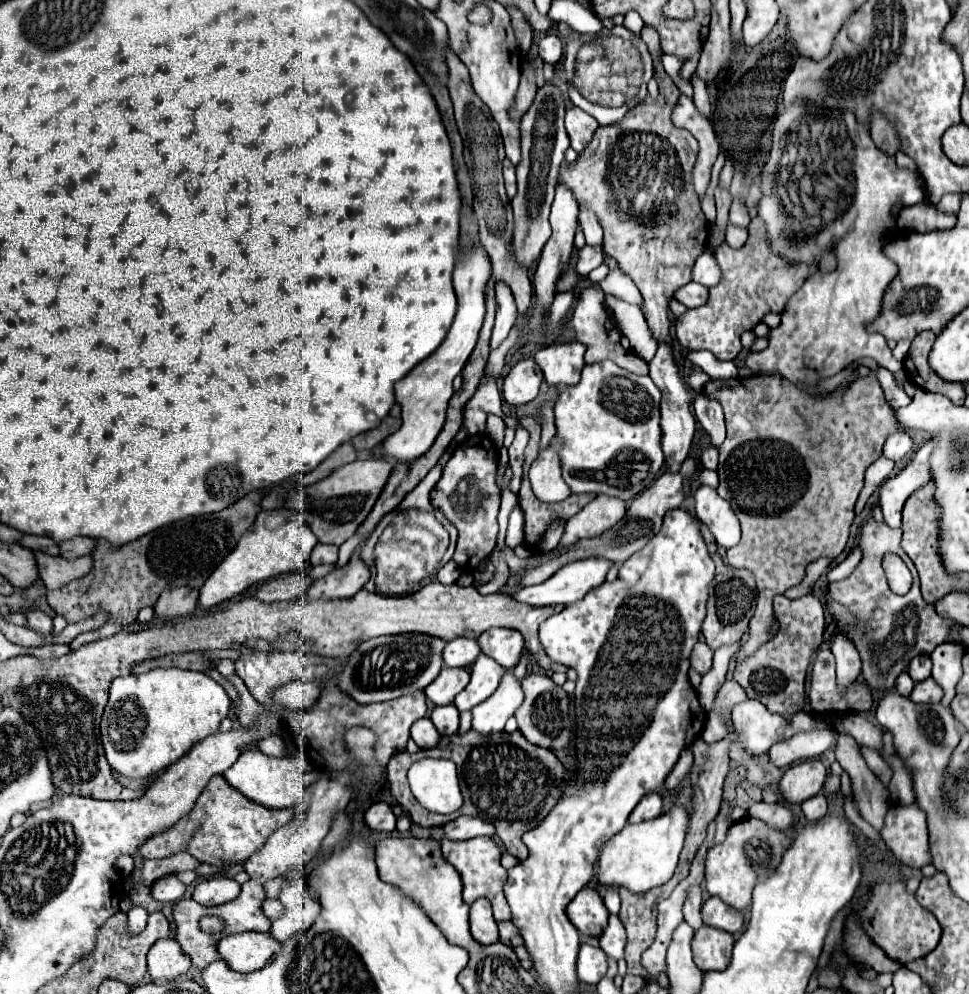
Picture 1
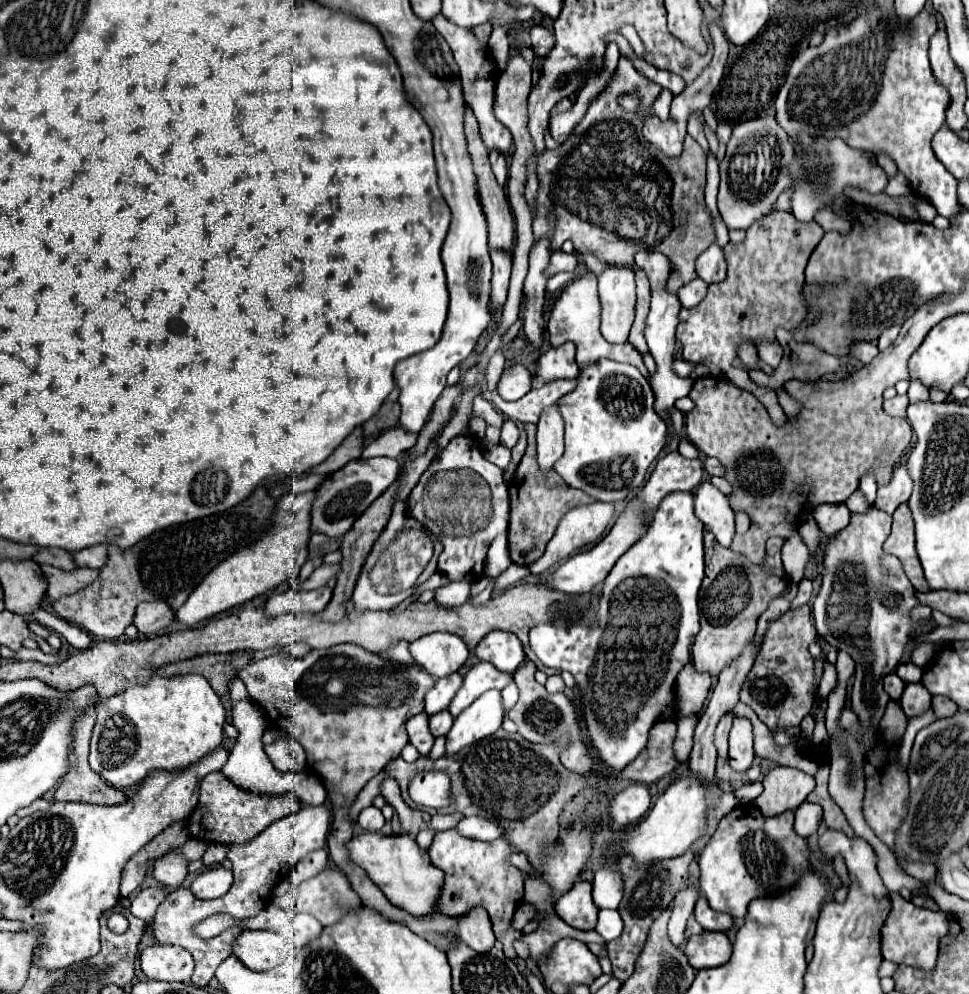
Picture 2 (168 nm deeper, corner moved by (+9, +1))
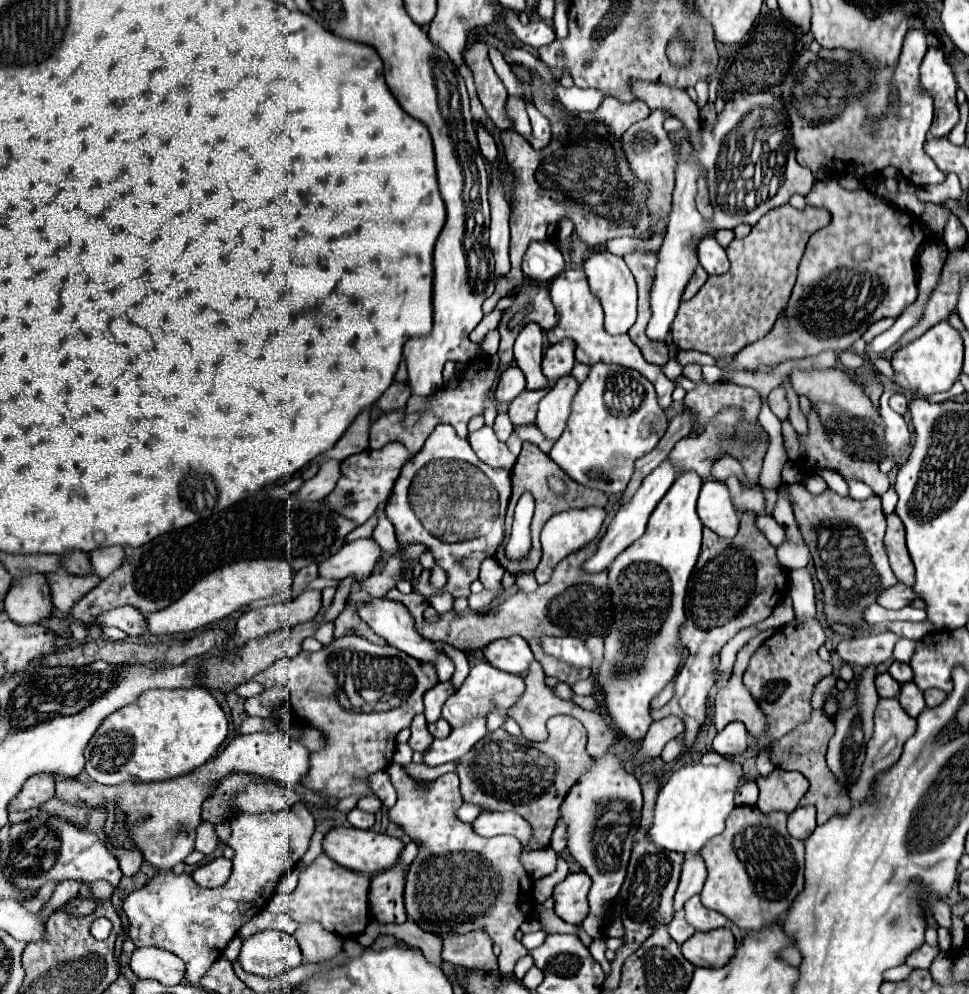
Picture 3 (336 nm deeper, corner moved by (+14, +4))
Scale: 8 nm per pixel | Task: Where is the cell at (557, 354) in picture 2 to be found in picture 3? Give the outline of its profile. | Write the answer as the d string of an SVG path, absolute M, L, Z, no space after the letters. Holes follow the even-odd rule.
M562 340L558 344L552 344L544 352L542 360L542 372L550 382L556 382L558 378L570 374L574 366L574 342L572 340Z

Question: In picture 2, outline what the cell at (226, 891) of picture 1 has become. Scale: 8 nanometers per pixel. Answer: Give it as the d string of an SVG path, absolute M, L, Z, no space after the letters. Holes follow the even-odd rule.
M215 867L215 869L203 871L191 883L191 891L199 899L217 899L229 891L231 883L233 883L233 873L225 867Z

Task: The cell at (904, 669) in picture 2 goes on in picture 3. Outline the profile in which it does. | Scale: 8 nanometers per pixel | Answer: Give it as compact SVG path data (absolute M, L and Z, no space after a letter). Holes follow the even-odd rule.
M892 662L892 666L890 666L888 672L890 672L892 678L898 680L900 684L912 680L912 668L910 668L910 664L904 664L904 662Z

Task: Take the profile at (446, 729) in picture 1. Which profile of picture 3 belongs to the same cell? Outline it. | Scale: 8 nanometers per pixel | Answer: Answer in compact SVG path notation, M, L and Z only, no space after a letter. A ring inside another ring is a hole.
M440 718L440 720L432 722L432 724L428 724L428 730L430 730L430 734L432 734L434 738L446 738L452 728L450 728L450 724L448 724L444 718Z

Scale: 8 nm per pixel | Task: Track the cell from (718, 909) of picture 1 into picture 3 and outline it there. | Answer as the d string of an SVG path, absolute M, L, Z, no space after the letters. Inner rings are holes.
M692 896L686 902L684 914L686 914L686 920L700 932L710 932L710 930L716 930L716 928L722 928L728 924L726 916L722 916L720 912L704 908L700 902L700 896Z

